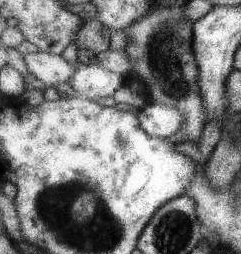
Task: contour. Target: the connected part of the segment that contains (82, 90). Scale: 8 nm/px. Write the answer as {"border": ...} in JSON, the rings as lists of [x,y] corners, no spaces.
{"border":[[[81,66],[75,70],[75,75],[69,79],[69,85],[77,96],[89,100],[111,97],[122,87],[126,76],[111,71],[102,66]]]}

